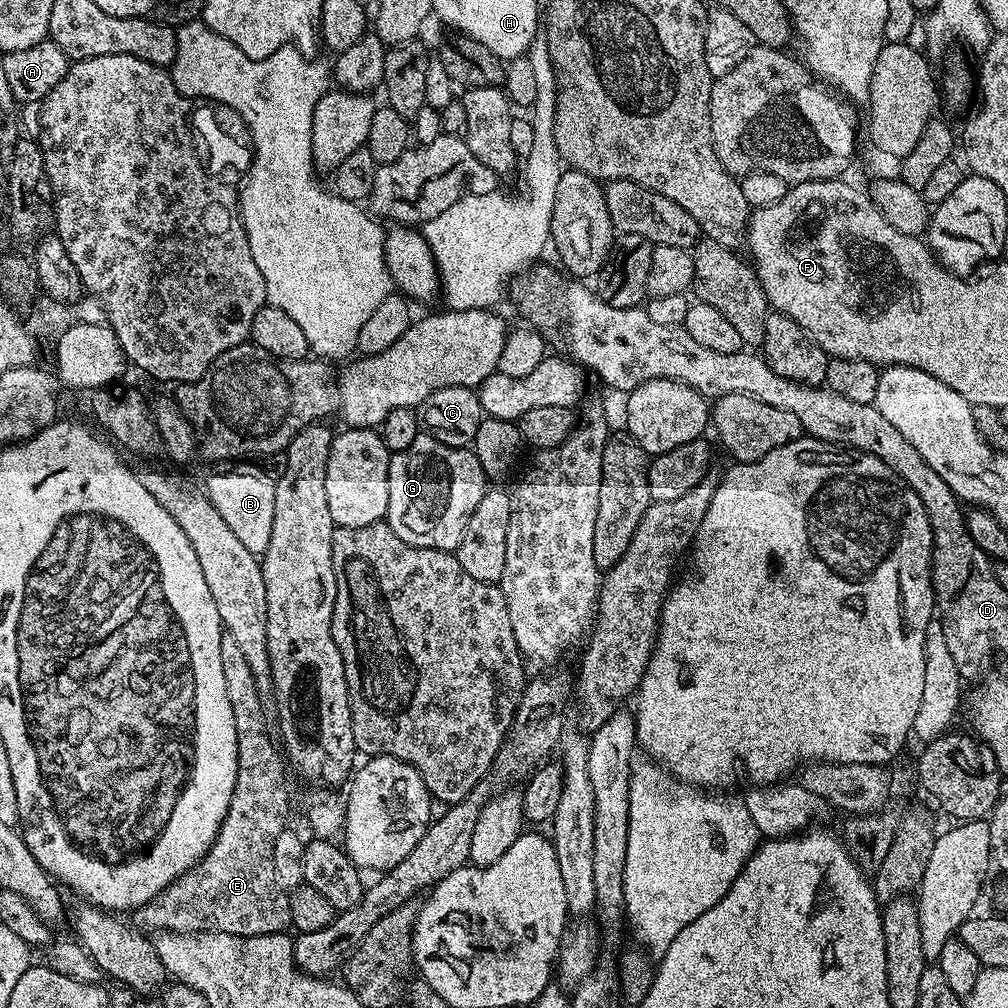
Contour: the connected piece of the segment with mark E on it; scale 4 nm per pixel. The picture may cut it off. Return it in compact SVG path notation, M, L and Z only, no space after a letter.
M222 638L222 675L226 677L226 694L230 698L230 710L234 710L238 744L238 774L234 782L234 794L226 810L220 832L214 838L204 859L199 860L186 874L182 874L166 890L162 890L150 902L131 913L130 920L137 929L156 928L170 932L225 932L231 936L265 936L280 934L291 925L291 912L286 906L285 893L274 882L274 842L278 834L286 831L284 819L288 816L288 784L284 781L285 759L277 741L268 733L268 720L264 717L264 704L260 701L262 689L250 674L250 665L242 658L242 649L234 638Z

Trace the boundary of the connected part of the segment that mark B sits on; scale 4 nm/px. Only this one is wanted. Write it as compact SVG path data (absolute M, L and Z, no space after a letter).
M267 471L220 472L208 480L206 495L222 514L226 526L234 530L238 542L246 546L258 558L263 557L266 546L270 546L270 530L274 526L274 490L276 481L271 480Z

